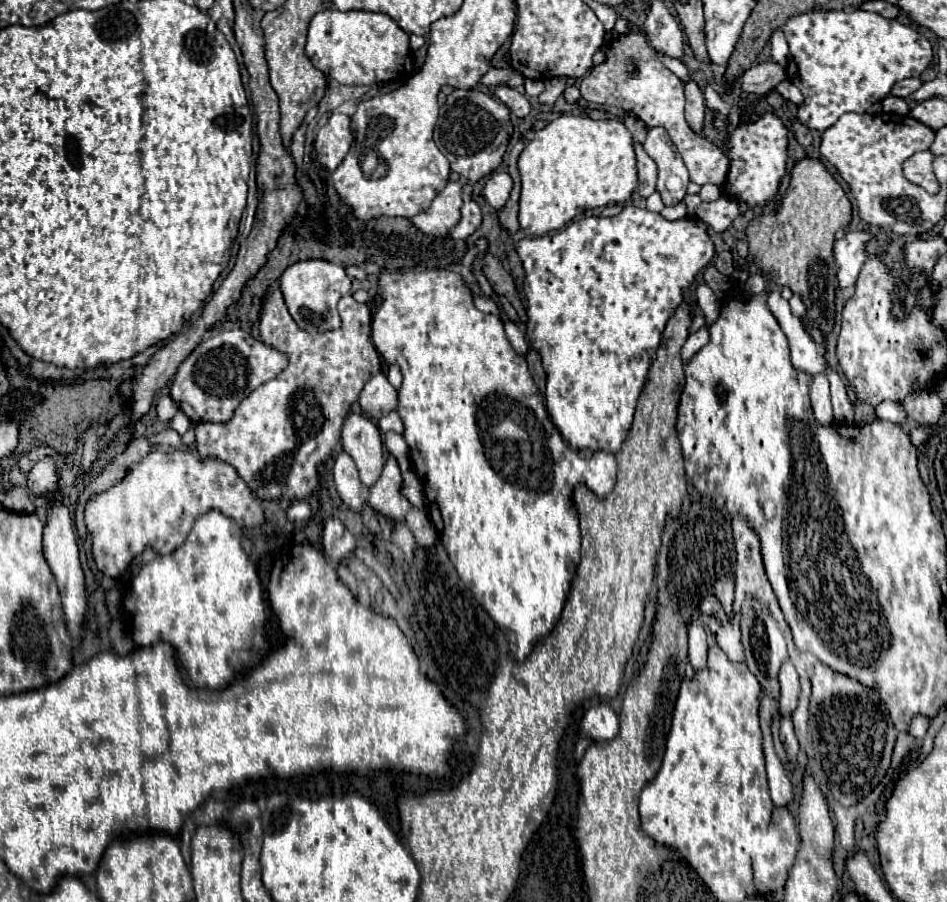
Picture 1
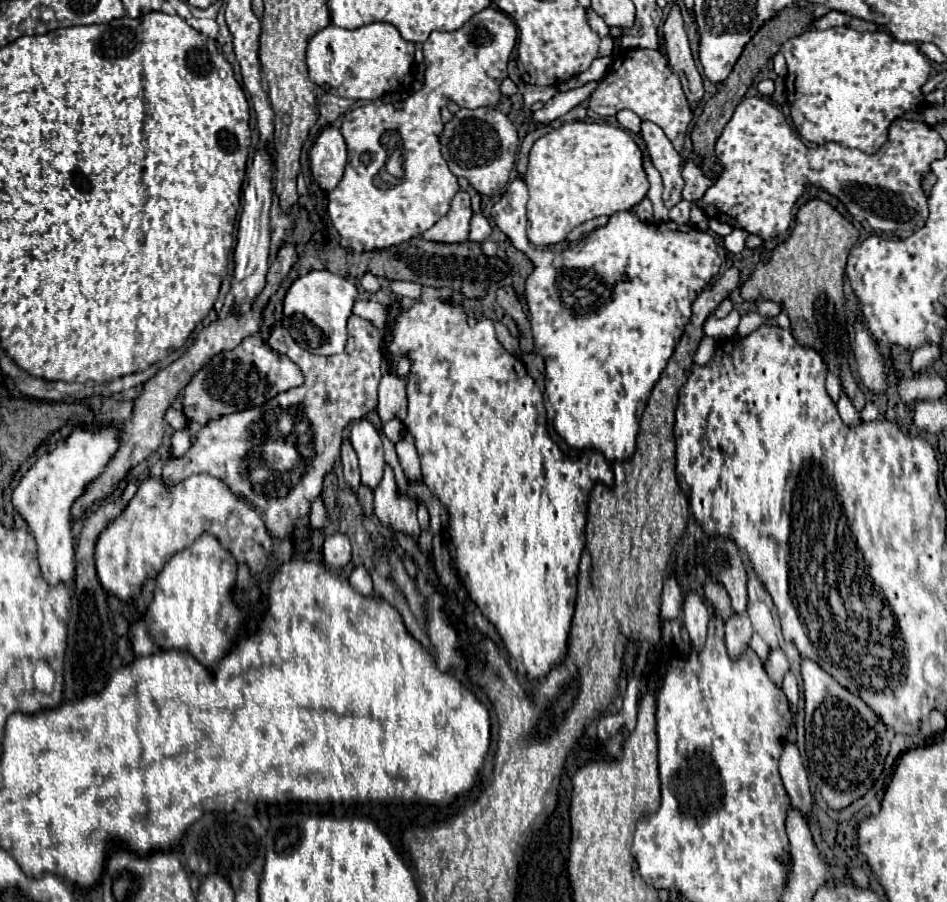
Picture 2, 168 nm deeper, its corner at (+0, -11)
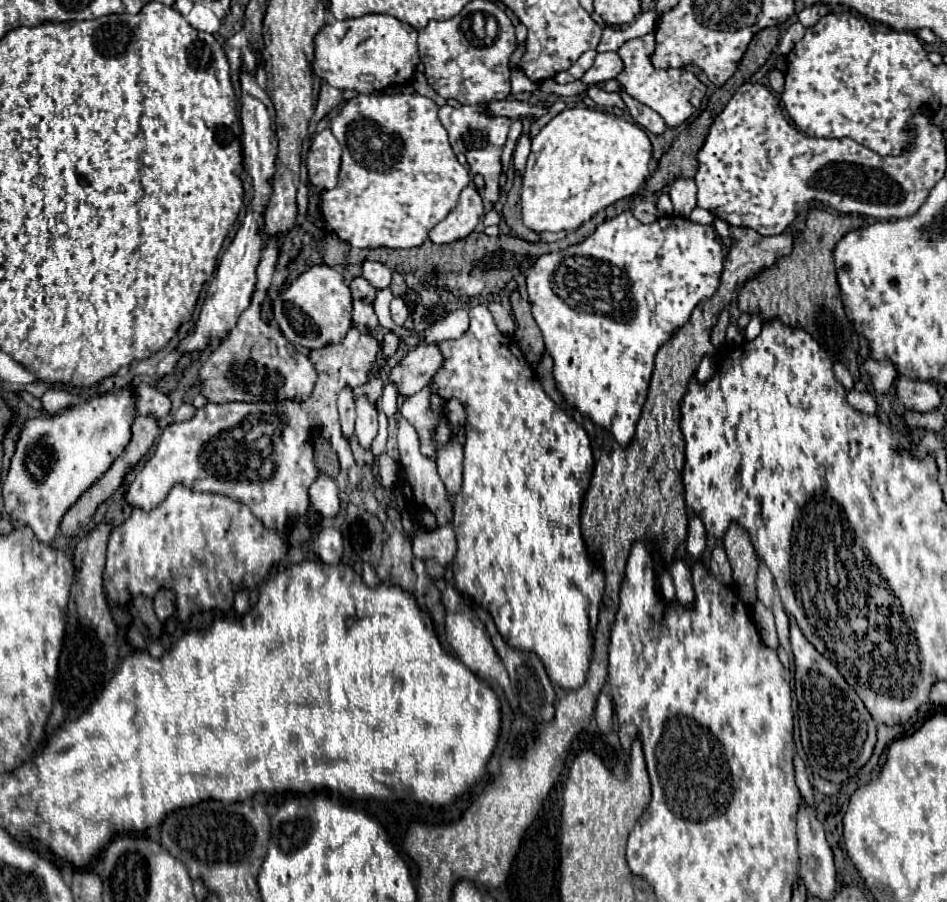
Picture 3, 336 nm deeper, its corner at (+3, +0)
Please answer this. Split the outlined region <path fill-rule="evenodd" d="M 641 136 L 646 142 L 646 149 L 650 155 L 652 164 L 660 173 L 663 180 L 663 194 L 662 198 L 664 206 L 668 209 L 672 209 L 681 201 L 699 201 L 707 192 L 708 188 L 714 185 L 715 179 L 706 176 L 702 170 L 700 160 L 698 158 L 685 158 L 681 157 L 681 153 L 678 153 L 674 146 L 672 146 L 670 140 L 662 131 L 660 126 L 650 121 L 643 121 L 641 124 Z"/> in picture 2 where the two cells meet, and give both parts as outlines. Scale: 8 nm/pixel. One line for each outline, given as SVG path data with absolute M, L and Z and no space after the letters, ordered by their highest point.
M650 121L641 124L641 136L646 142L646 149L652 164L660 173L663 180L662 198L664 206L672 209L683 201L682 191L684 179L682 178L684 159L678 153L660 126Z
M693 157L684 159L682 178L685 183L682 191L683 201L692 201L692 203L701 200L715 181L705 175L700 160Z

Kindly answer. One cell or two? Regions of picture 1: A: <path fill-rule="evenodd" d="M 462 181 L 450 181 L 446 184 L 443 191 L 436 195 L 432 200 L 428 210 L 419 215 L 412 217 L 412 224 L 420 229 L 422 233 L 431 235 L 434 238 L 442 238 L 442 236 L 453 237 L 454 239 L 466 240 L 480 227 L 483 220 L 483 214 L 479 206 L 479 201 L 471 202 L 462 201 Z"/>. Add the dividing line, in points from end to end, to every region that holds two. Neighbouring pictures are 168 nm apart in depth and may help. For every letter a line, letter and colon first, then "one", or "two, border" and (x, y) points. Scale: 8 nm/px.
A: two, border (463, 203), (460, 210), (460, 218), (448, 235)

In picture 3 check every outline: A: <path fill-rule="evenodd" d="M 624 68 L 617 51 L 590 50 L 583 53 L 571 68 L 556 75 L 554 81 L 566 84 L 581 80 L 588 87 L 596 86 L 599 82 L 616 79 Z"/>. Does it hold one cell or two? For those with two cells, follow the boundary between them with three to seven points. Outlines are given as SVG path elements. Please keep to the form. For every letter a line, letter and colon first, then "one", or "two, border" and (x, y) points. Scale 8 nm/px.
A: two, border (599, 51), (594, 56), (591, 66), (582, 75), (581, 79)

